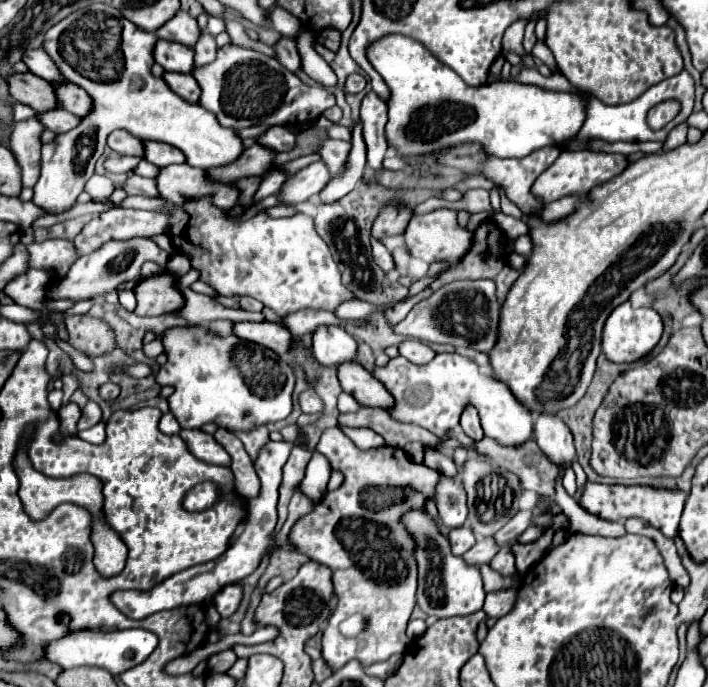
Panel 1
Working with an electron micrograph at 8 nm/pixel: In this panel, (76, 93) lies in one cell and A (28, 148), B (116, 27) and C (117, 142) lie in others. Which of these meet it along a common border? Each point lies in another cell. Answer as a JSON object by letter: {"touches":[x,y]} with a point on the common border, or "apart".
{"A":"apart","B":{"touches":[86,93]},"C":"apart"}

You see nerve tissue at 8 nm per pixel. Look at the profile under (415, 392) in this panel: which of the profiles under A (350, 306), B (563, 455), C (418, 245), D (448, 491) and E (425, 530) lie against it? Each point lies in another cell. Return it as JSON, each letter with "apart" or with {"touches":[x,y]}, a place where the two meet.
{"A":"apart","B":{"touches":[533,427]},"C":"apart","D":"apart","E":"apart"}

